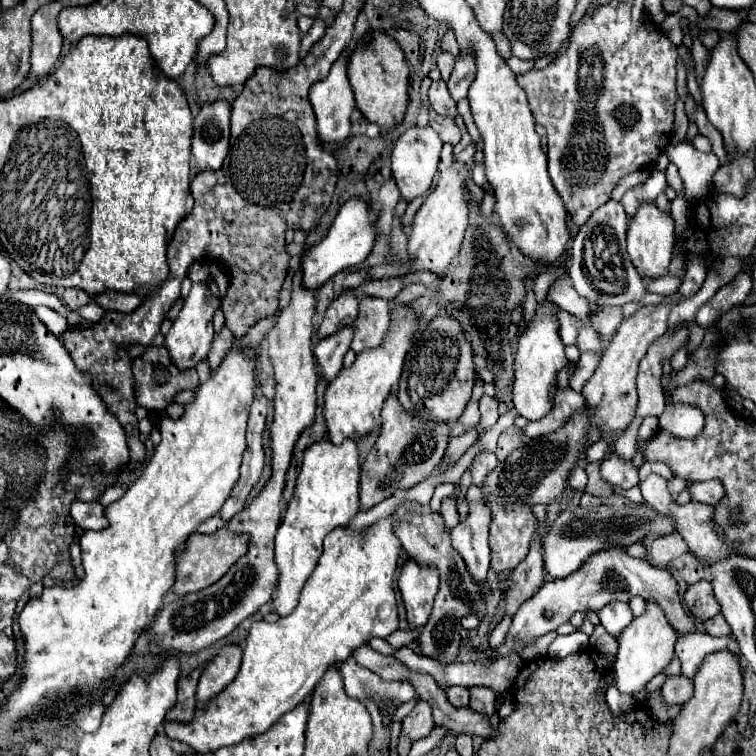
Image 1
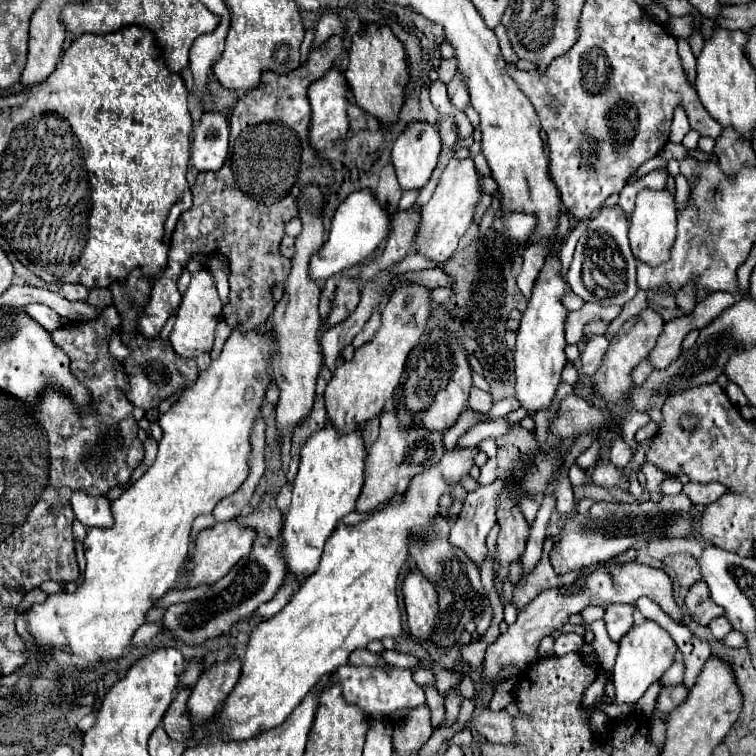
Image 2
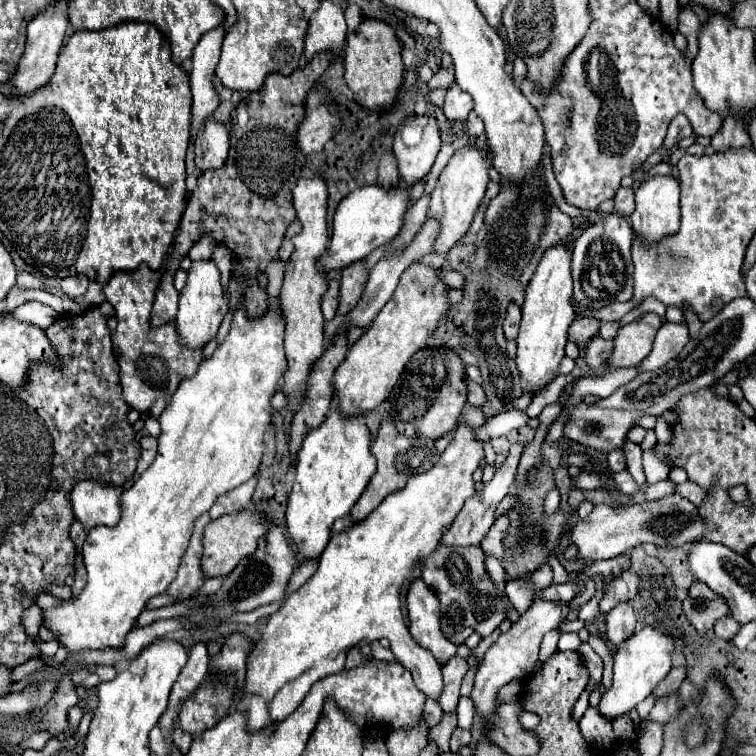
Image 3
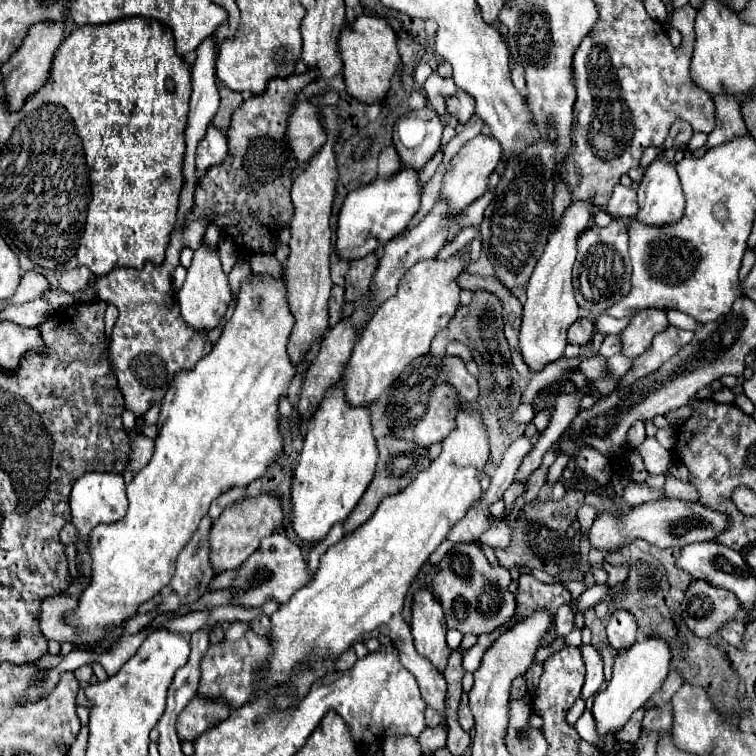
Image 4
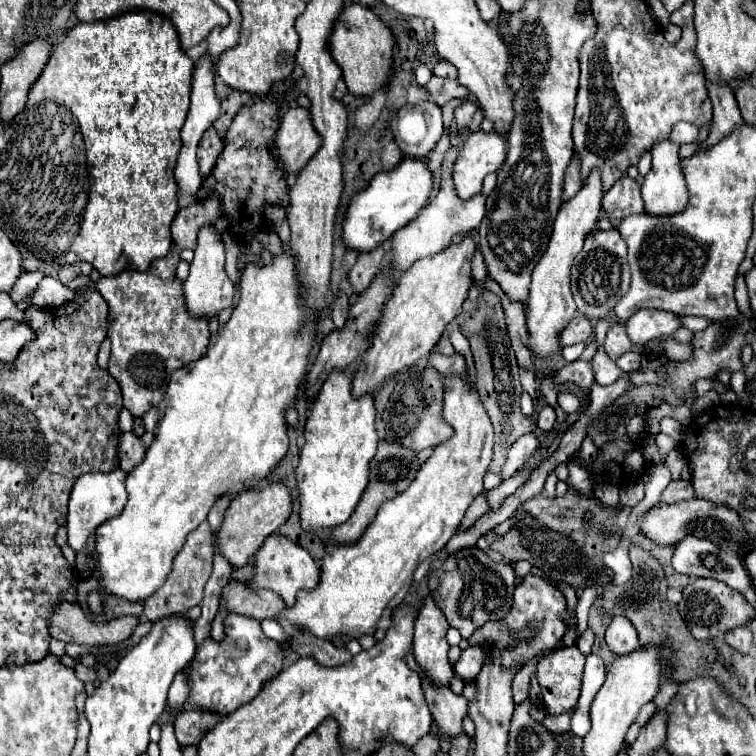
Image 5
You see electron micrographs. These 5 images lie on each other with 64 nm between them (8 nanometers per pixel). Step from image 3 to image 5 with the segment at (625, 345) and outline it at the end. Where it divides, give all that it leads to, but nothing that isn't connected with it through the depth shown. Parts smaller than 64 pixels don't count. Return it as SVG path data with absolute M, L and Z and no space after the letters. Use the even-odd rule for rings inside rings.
M640 310L626 322L628 338L638 346L644 346L658 336L668 336L678 328L678 316L664 310Z

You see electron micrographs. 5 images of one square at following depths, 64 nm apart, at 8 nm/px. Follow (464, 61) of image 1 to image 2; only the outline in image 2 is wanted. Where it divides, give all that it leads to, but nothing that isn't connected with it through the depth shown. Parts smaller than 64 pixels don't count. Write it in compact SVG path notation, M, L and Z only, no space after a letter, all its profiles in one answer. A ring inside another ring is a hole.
M456 70L456 76L448 82L448 96L450 96L452 104L454 104L458 110L466 110L466 106L470 104L468 90L464 88L464 76L460 76L458 70Z

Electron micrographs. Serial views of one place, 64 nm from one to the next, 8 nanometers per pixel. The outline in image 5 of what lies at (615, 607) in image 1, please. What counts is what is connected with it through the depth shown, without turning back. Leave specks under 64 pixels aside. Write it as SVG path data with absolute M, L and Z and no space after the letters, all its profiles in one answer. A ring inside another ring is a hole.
M614 616L610 626L606 628L606 644L616 656L638 648L638 636L632 622L624 620L624 616Z

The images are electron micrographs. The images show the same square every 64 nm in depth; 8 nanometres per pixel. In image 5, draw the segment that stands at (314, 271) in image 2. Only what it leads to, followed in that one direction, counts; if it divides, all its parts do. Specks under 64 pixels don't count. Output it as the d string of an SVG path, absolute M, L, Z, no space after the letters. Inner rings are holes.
M404 158L394 170L378 172L364 190L356 192L350 198L342 224L344 246L356 252L368 252L370 248L380 246L396 230L404 228L404 224L408 224L418 216L418 212L424 208L430 196L430 190L432 190L432 172L428 170L426 160Z

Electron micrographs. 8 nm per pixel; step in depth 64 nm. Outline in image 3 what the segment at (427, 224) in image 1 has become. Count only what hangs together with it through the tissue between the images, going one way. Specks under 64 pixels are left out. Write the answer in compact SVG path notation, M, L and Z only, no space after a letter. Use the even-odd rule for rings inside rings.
M468 144L462 150L458 150L448 162L448 166L442 170L436 190L432 192L428 204L428 218L434 218L440 224L438 238L432 248L436 254L450 252L450 248L456 246L456 242L468 232L474 212L478 210L486 192L486 184L490 180L488 168L490 168L490 154L486 150L480 150L476 144Z

